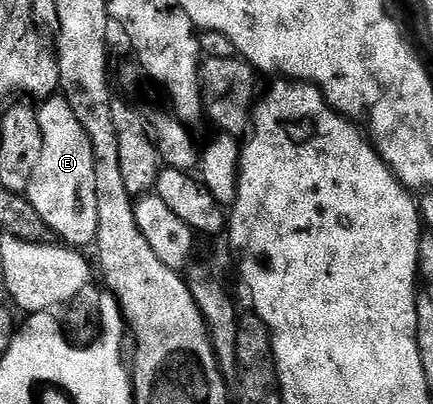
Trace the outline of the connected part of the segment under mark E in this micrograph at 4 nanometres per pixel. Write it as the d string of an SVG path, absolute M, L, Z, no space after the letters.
M63 96L45 98L38 106L42 128L42 156L34 168L26 197L40 219L61 243L73 248L91 247L98 232L98 196L94 196L93 138L86 131Z

